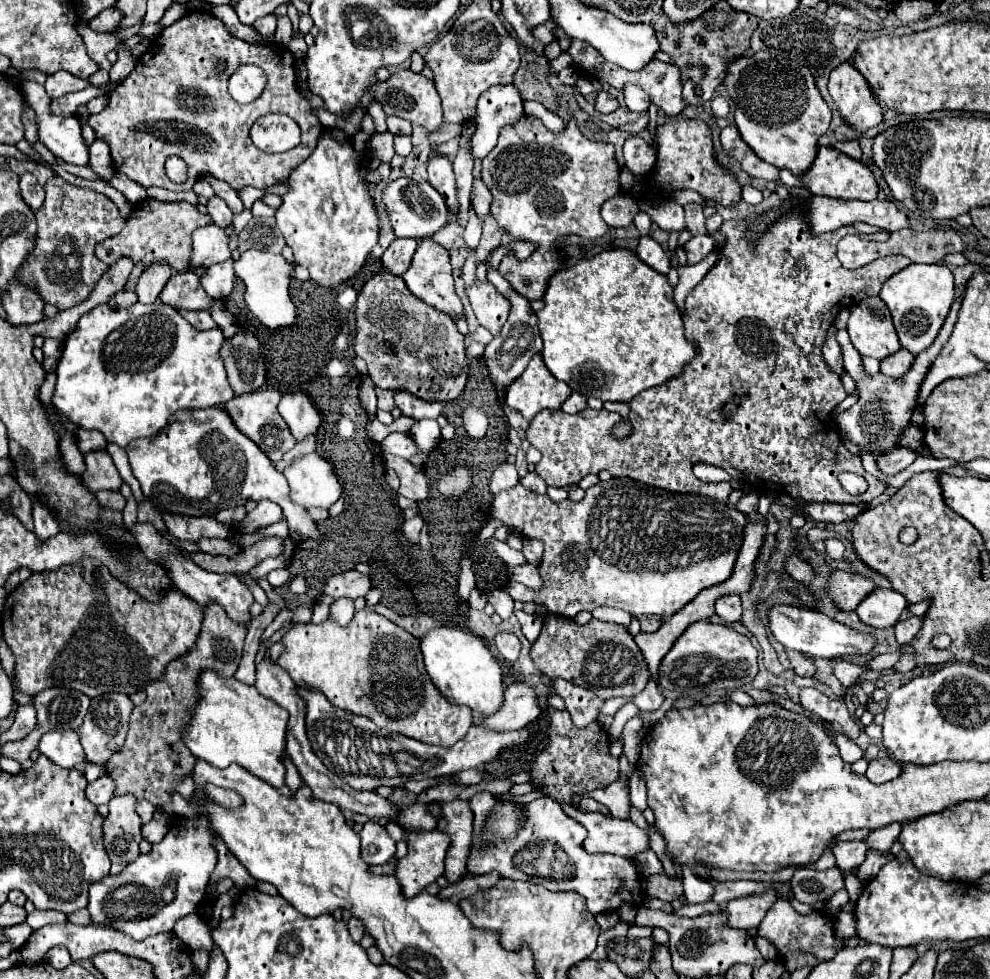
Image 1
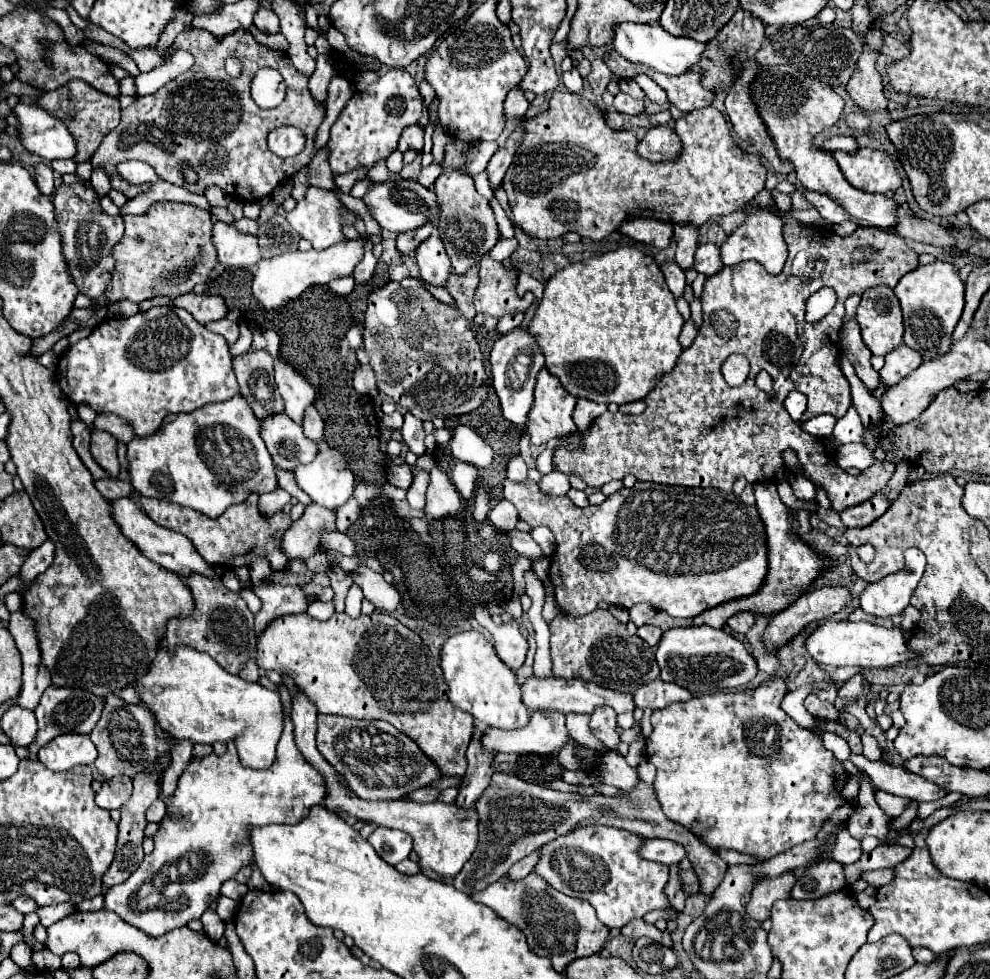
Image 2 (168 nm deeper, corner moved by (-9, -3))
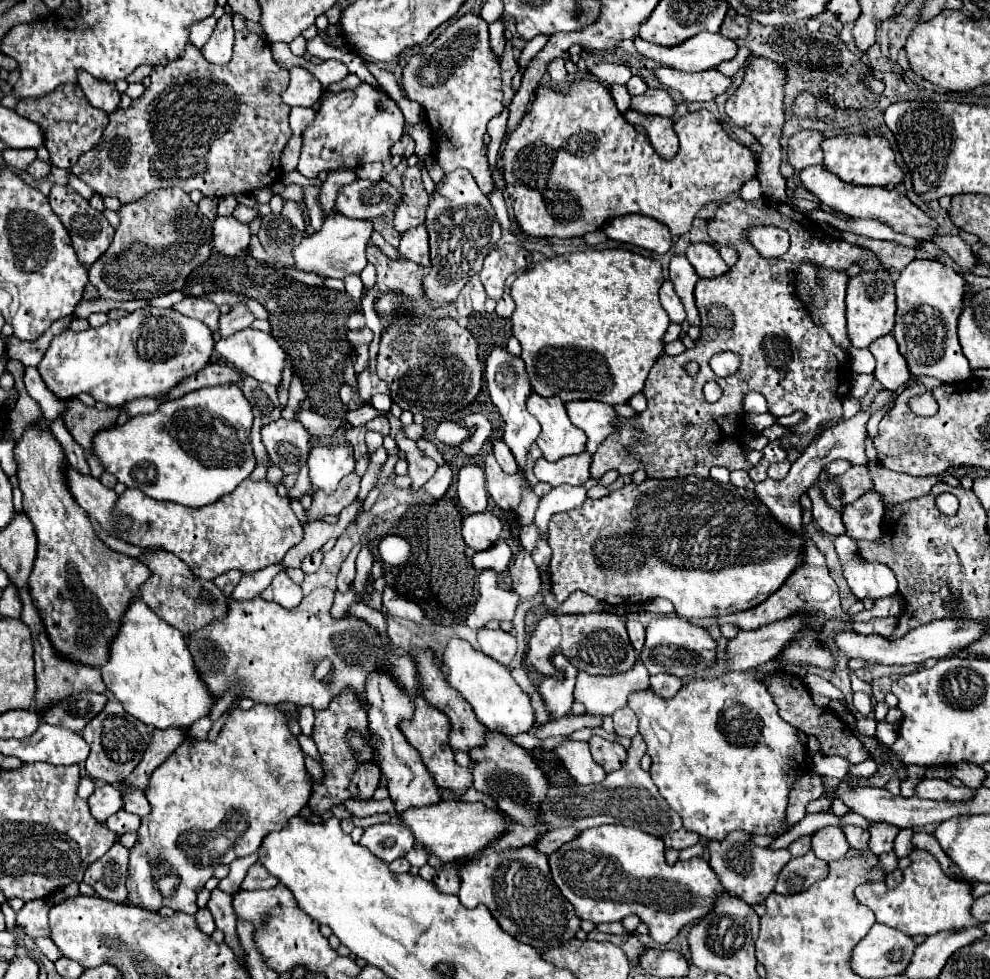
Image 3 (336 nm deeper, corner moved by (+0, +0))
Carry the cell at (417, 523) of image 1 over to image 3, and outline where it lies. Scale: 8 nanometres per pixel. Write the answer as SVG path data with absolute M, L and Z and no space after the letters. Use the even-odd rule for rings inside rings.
M445 464L445 466L439 466L437 472L435 472L435 476L425 484L425 490L437 500L437 498L441 498L441 496L447 492L451 480L453 480L451 468L449 468L447 464Z

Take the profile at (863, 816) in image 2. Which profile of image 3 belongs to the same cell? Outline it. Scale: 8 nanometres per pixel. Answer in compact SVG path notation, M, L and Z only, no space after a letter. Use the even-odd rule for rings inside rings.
M871 824L871 850L873 852L891 852L893 850L893 840L899 832L897 826L891 824Z

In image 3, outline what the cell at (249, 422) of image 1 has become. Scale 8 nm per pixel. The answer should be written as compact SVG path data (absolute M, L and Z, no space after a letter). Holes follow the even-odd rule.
M279 418L261 428L261 440L273 464L281 466L285 474L299 474L311 450L309 432L301 422Z

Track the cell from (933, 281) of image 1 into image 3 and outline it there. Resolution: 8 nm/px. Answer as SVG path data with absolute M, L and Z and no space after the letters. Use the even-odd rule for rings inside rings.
M913 260L895 280L897 318L893 336L913 376L933 376L947 384L971 376L971 366L957 340L957 320L963 310L967 282L951 266L937 260Z

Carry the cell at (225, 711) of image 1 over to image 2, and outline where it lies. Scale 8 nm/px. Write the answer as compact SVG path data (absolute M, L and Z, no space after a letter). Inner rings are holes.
M164 645L158 649L150 671L138 679L134 687L146 707L156 715L160 727L174 739L202 745L232 741L244 767L258 771L272 767L276 745L284 729L284 705L278 691L224 671L212 657L196 653L190 647L178 647L176 655L170 657Z

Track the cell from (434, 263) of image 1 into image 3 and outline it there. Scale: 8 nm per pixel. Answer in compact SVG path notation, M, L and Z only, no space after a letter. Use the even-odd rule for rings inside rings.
M425 226L411 228L411 230L407 230L407 234L401 236L399 254L415 264L431 266L431 262L429 262L429 238L427 238Z

